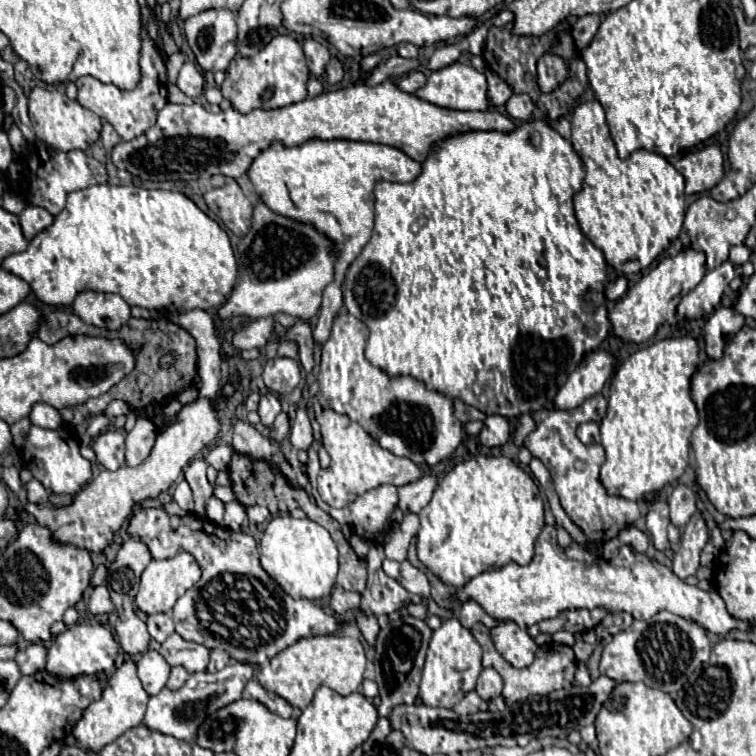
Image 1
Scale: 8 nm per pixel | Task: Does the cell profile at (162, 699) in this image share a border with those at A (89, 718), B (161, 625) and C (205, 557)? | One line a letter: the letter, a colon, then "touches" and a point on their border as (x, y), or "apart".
A: touches (145, 709)
B: apart
C: touches (245, 663)

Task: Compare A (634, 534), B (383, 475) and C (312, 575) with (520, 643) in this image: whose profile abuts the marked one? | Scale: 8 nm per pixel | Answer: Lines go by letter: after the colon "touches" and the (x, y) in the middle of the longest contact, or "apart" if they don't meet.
A: apart
B: apart
C: apart

